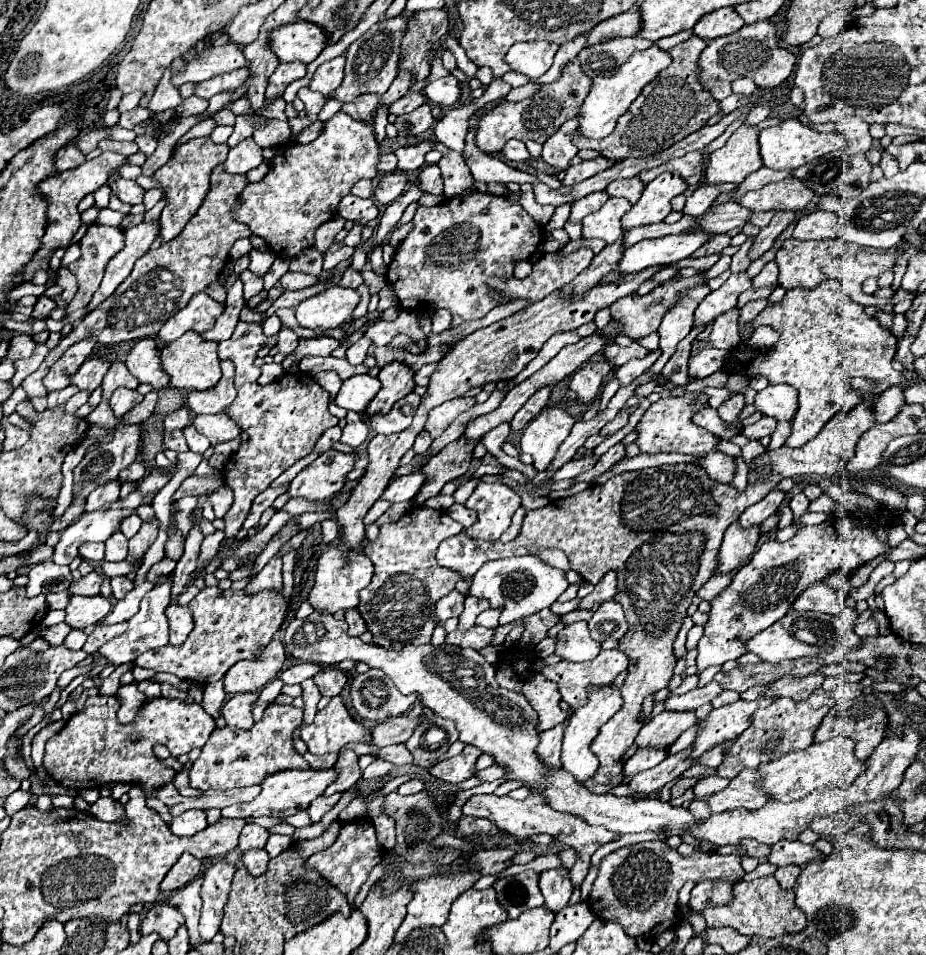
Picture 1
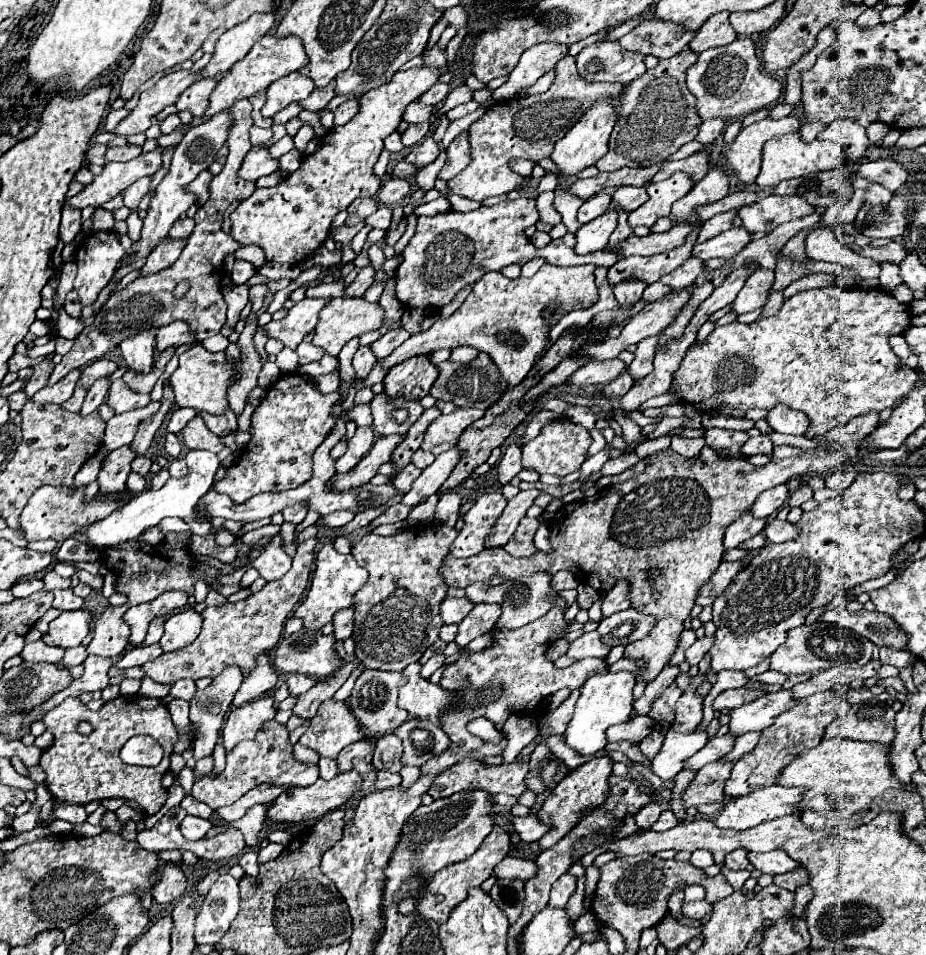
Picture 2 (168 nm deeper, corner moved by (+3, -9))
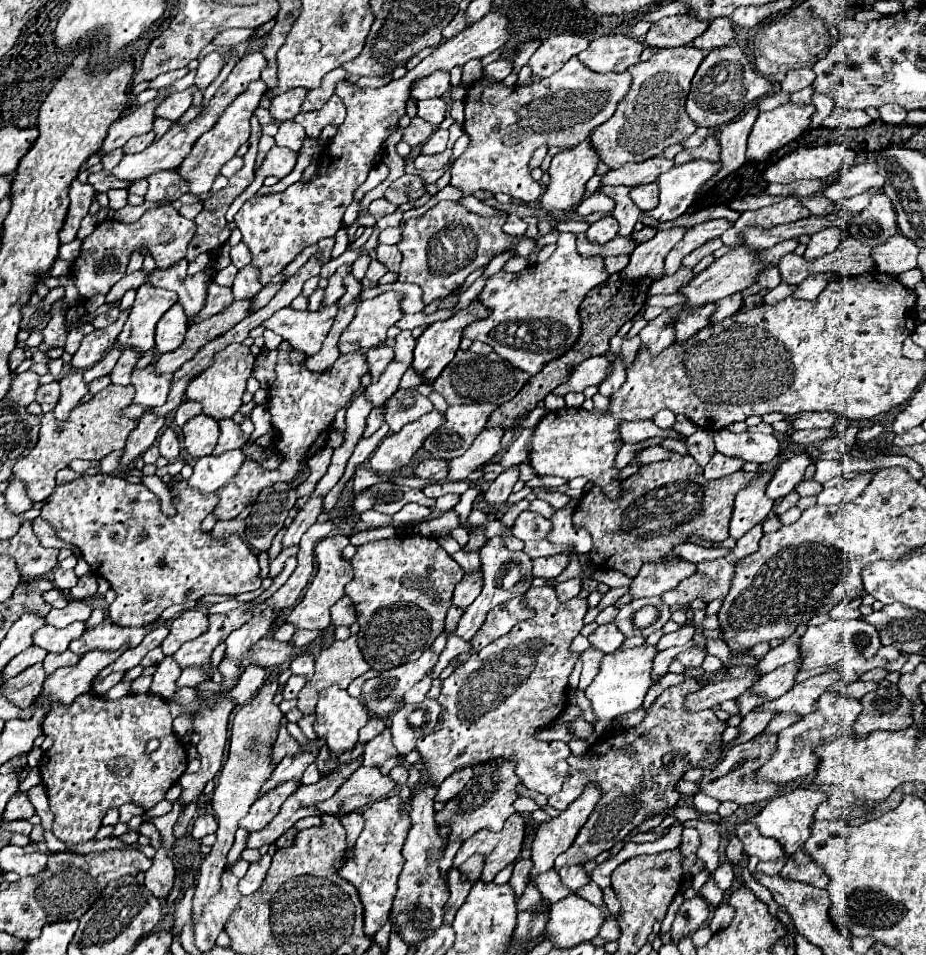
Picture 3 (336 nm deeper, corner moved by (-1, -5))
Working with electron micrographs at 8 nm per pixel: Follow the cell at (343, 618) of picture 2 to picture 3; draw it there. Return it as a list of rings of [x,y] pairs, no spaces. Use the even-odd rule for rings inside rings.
[[[345,595],[343,599],[339,599],[339,601],[331,607],[331,623],[333,623],[335,627],[339,627],[339,625],[351,627],[355,621],[357,621],[355,605],[353,605],[353,601]]]

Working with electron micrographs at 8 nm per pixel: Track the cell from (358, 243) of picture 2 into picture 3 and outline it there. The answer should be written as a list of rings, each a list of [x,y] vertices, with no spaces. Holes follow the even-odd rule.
[[[395,211],[393,214],[385,216],[378,220],[377,227],[381,230],[387,227],[397,227],[403,222],[403,212]]]

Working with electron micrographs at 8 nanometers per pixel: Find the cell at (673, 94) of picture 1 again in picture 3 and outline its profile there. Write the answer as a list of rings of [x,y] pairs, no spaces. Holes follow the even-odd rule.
[[[691,45],[675,49],[659,49],[645,63],[627,69],[633,77],[629,93],[619,101],[615,115],[591,133],[591,143],[609,169],[619,169],[629,161],[647,161],[661,155],[669,145],[681,143],[695,133],[695,121],[687,117],[685,101],[689,83],[703,61],[703,51]]]

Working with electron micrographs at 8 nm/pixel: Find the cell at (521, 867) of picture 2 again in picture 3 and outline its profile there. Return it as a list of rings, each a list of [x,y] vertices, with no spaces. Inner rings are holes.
[[[549,869],[547,873],[539,873],[539,877],[533,877],[531,883],[533,883],[533,885],[539,889],[539,893],[541,893],[547,901],[551,901],[551,903],[555,903],[555,901],[559,901],[559,899],[563,899],[563,897],[567,897],[567,895],[571,893],[567,887],[561,885],[559,875],[557,875],[555,869]]]

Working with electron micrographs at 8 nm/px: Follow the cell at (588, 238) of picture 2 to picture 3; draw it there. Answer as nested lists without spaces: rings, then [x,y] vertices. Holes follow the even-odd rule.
[[[605,215],[599,221],[591,223],[591,227],[587,229],[587,239],[589,241],[597,241],[597,243],[605,243],[609,239],[613,239],[617,235],[617,219],[613,215]]]

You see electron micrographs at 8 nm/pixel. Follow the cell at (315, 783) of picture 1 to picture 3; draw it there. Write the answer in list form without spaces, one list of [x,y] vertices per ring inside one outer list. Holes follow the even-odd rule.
[[[359,767],[333,797],[315,803],[315,809],[331,815],[345,815],[357,809],[365,809],[367,805],[383,799],[387,793],[395,789],[395,783],[381,775],[377,767]]]

